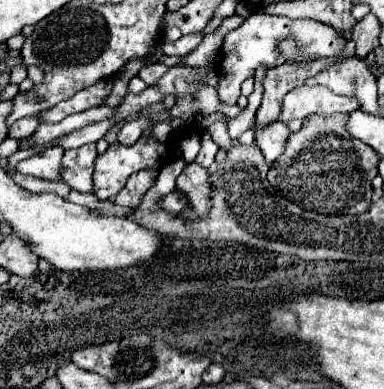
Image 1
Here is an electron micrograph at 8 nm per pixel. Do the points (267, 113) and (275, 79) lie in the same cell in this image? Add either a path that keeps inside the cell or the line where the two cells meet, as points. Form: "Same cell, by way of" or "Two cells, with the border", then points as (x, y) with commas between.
Same cell, by way of (271, 95)

